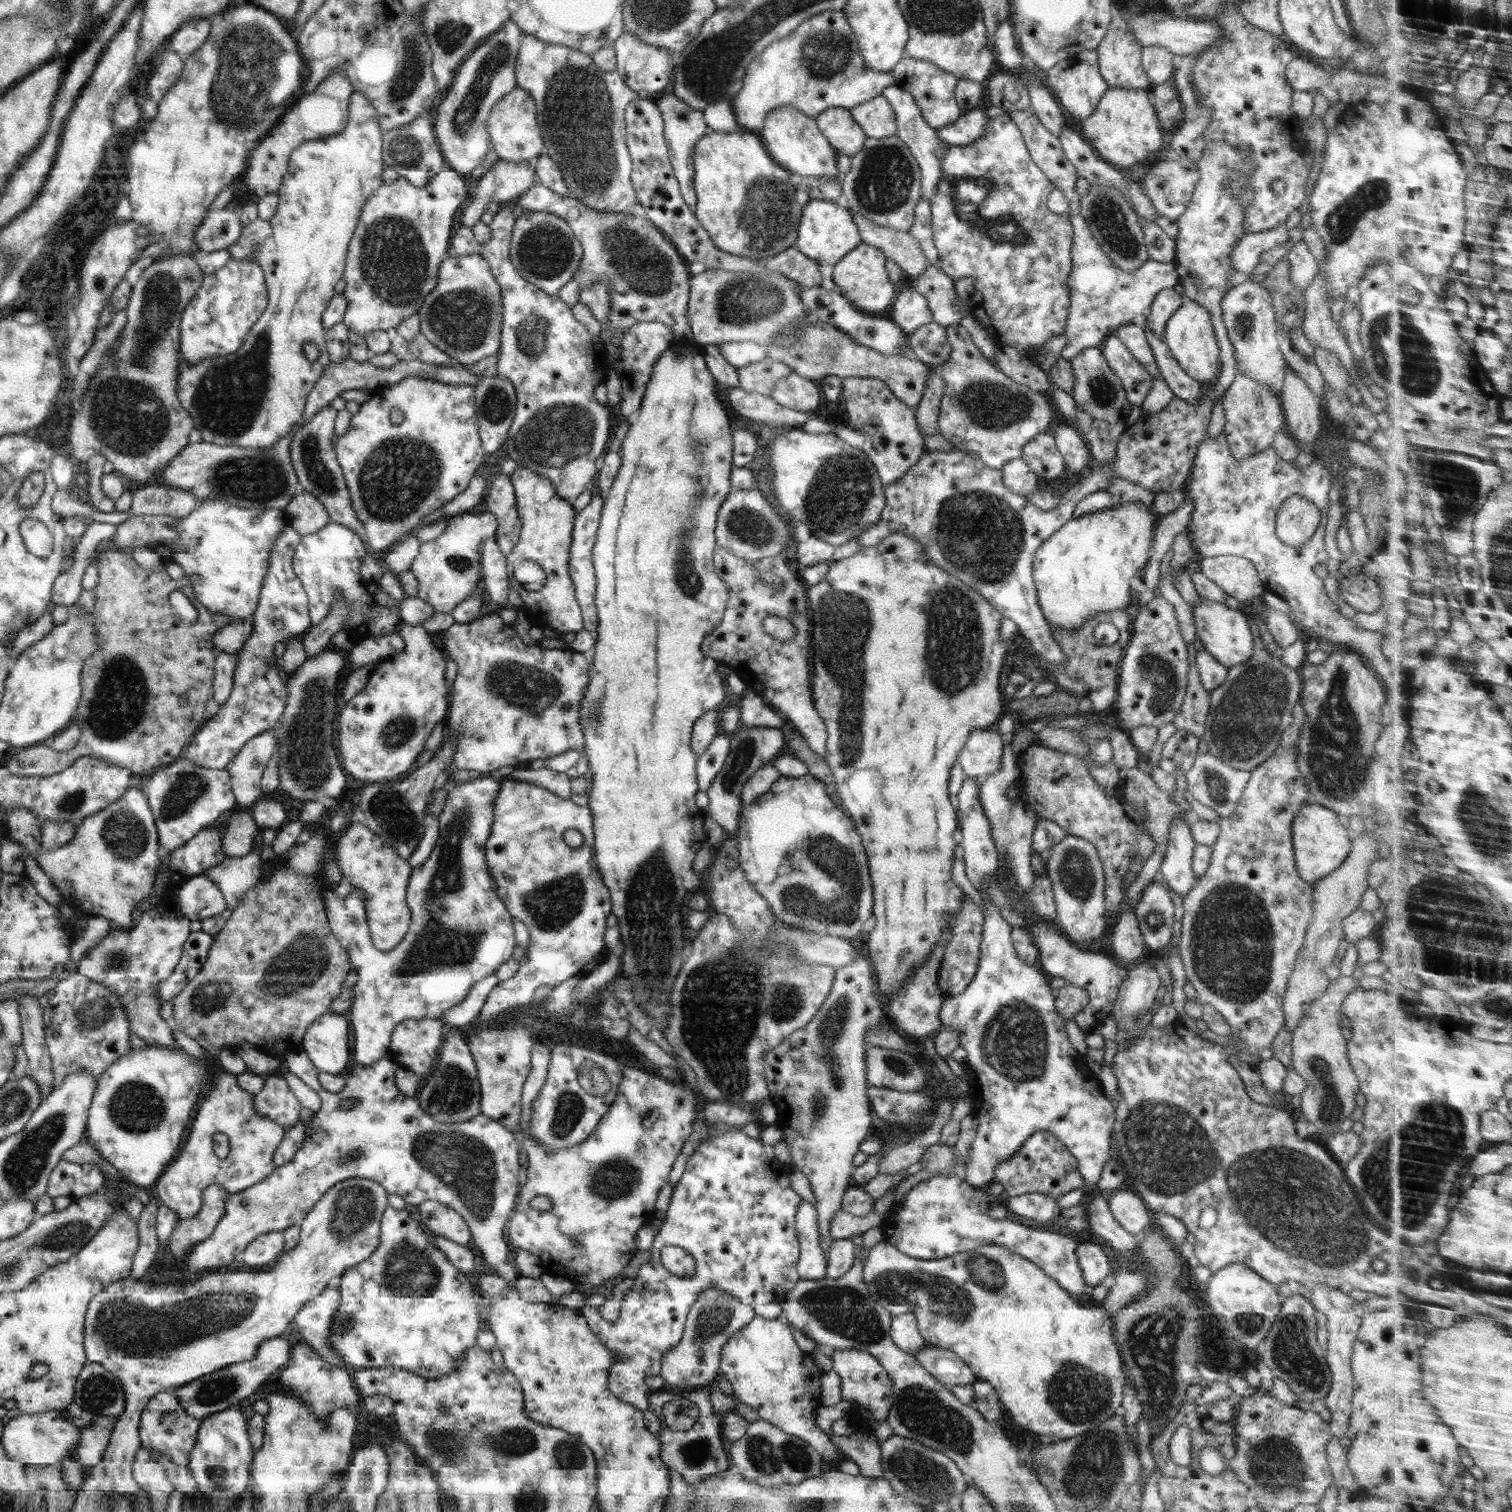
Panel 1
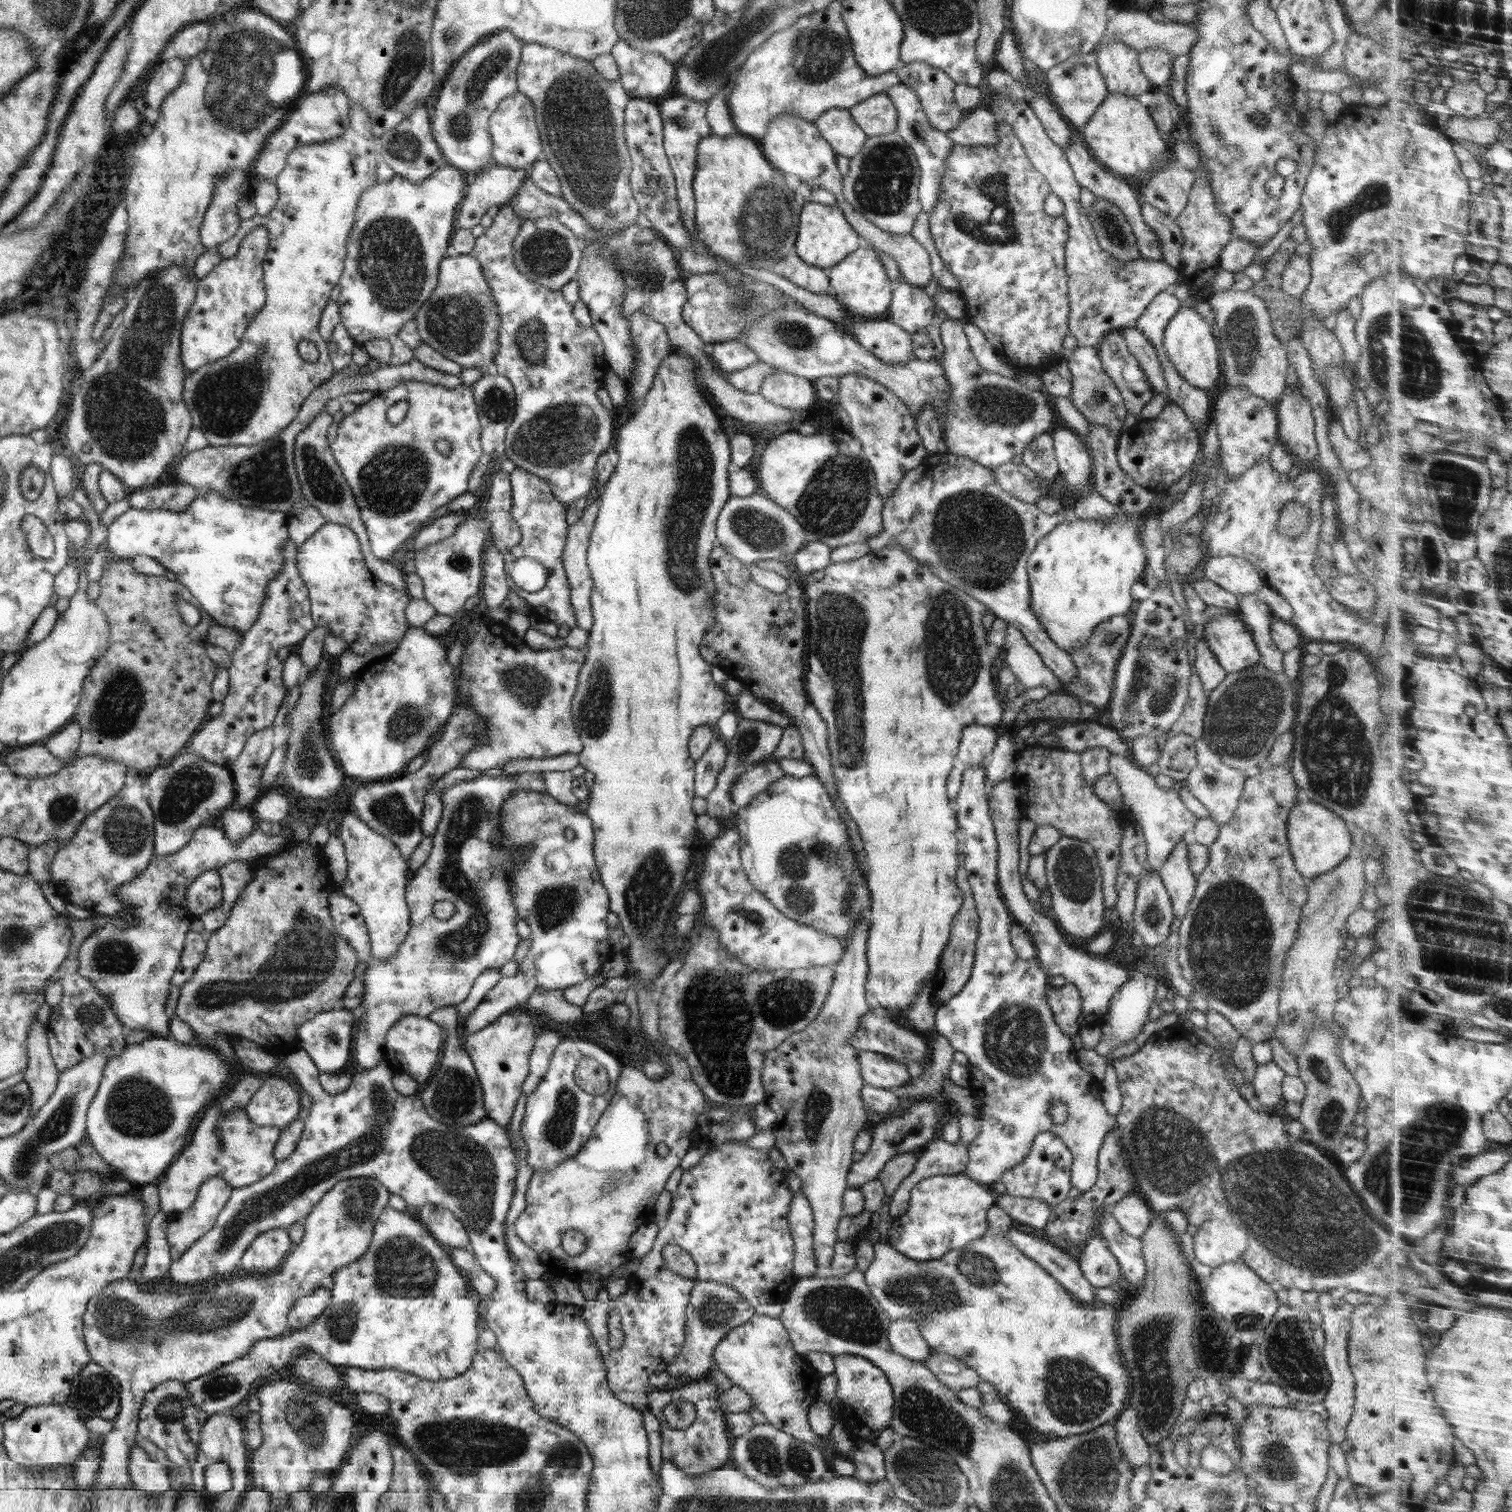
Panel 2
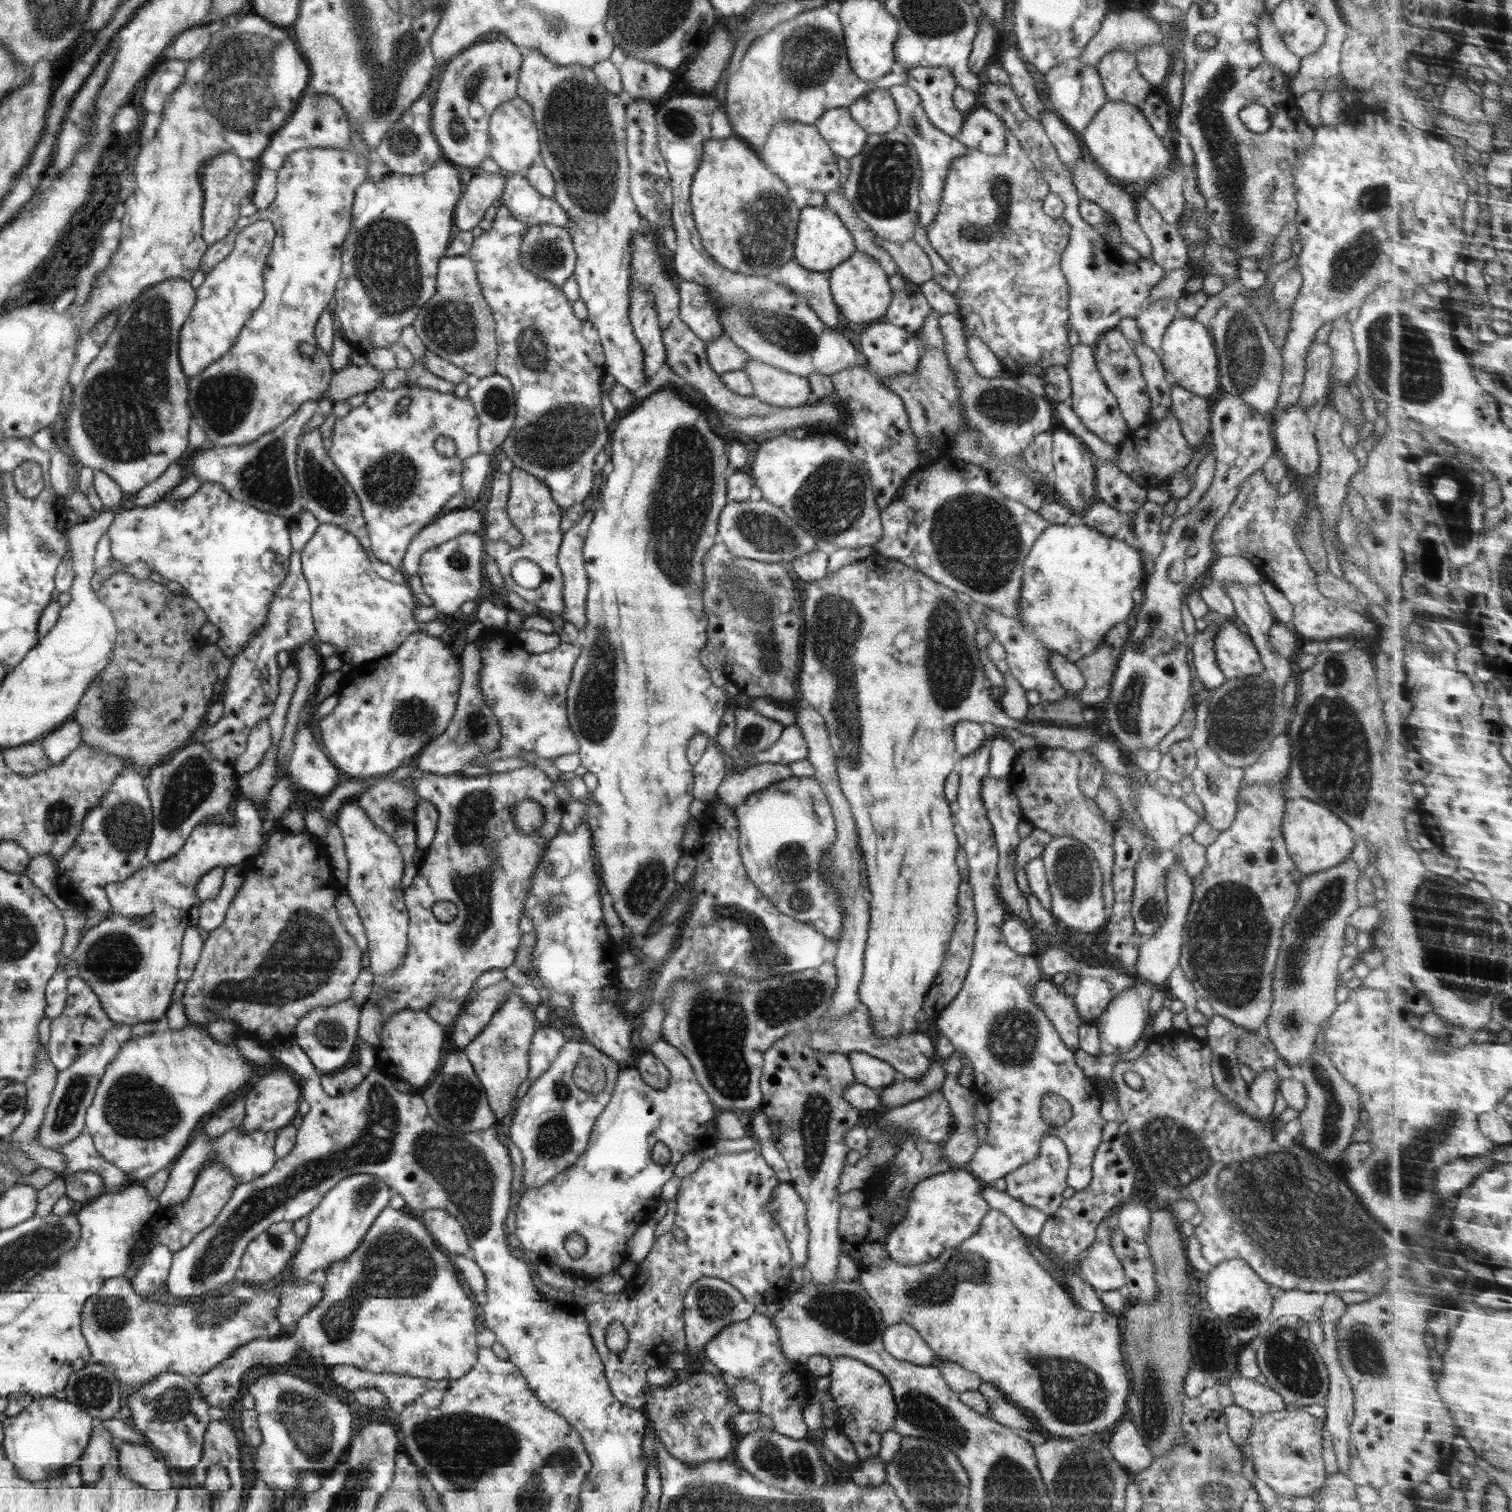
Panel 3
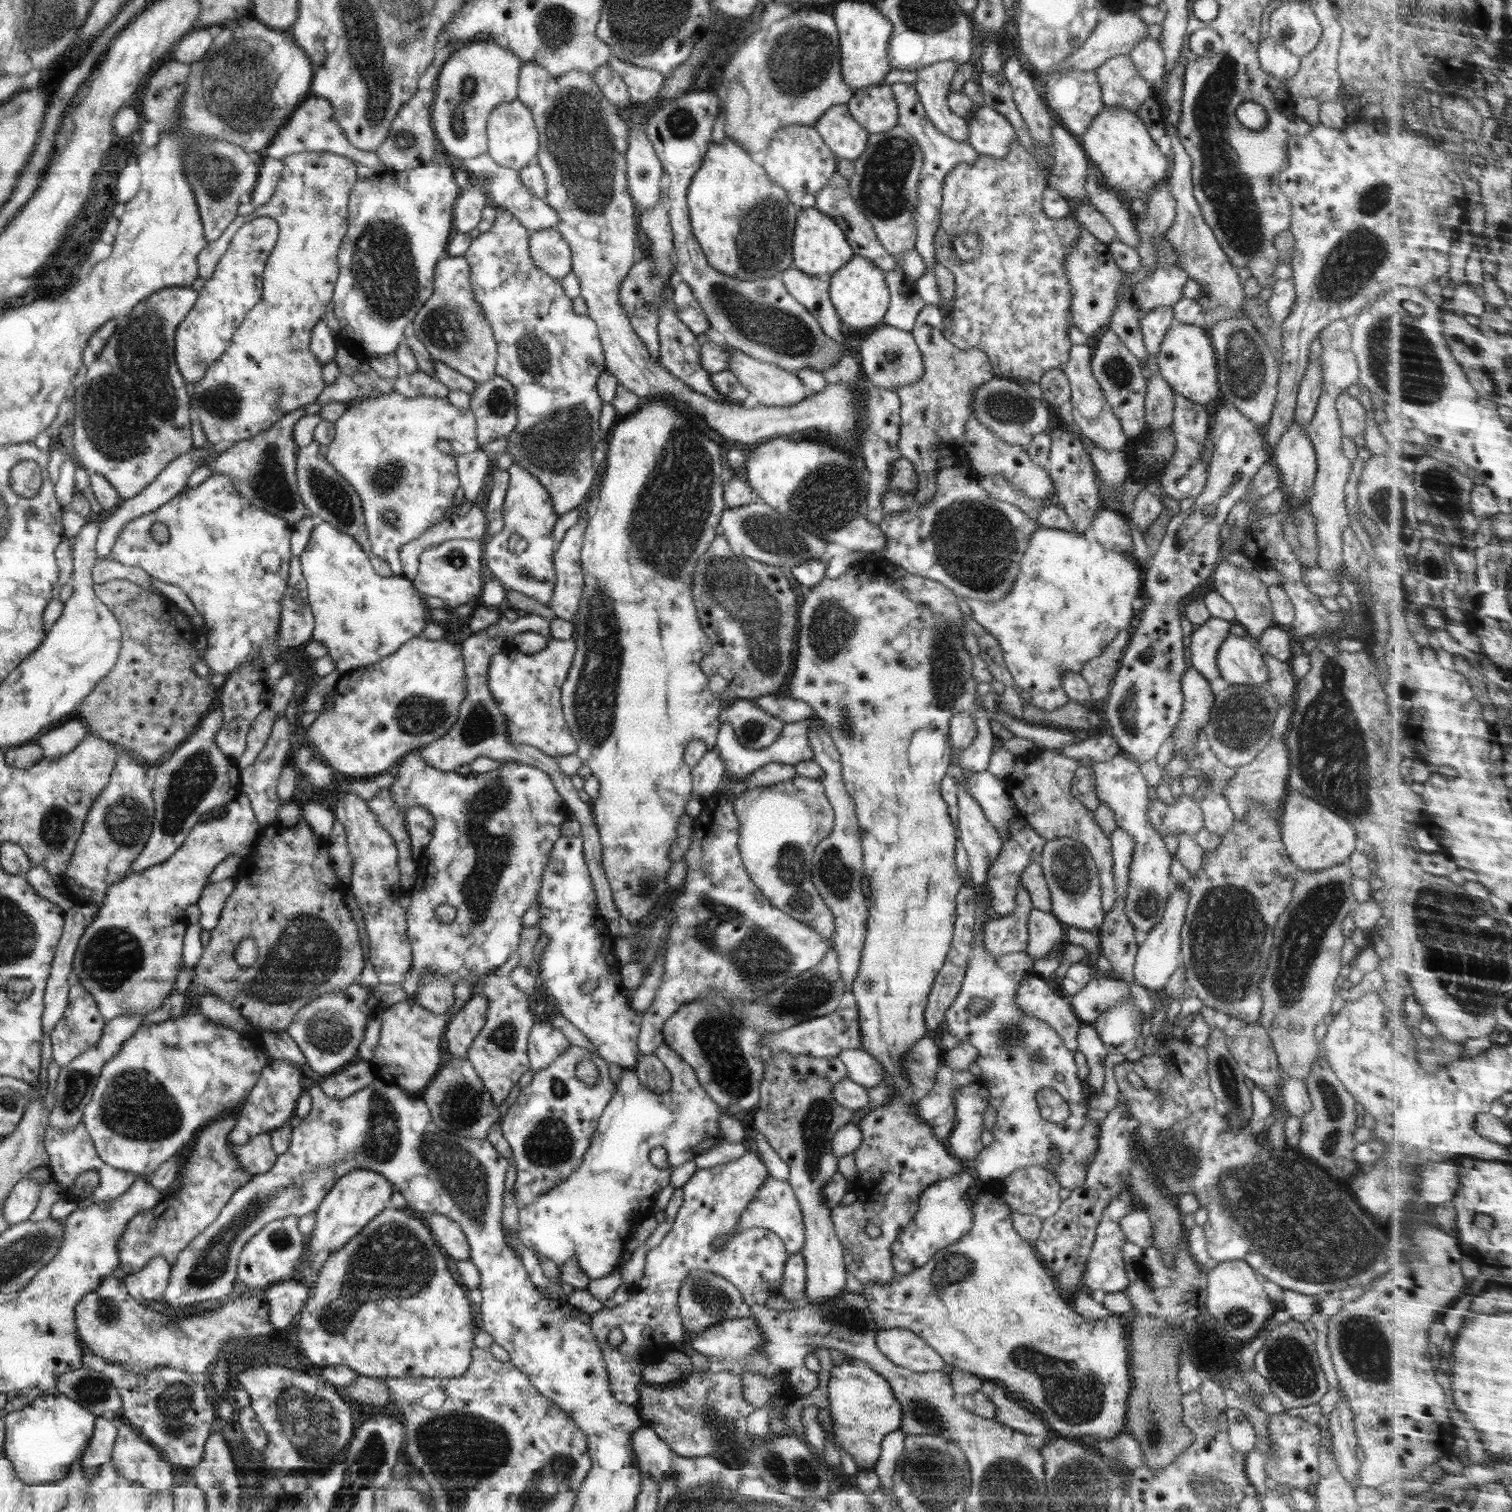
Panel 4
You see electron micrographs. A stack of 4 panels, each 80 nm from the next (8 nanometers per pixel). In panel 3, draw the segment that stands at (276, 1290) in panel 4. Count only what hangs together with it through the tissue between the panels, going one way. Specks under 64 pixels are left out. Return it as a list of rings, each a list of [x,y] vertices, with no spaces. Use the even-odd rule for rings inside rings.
[[[294,1283],[278,1285],[280,1293],[280,1308],[277,1319],[282,1325],[296,1324],[299,1318],[310,1309],[316,1308],[324,1298],[324,1288],[315,1283],[297,1286]]]

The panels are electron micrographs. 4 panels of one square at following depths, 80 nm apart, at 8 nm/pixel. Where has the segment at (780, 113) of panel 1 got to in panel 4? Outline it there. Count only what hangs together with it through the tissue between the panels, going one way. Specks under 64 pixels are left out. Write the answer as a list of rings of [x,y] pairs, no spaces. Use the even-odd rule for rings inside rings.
[[[791,124],[775,132],[762,166],[768,178],[787,192],[804,190],[806,195],[814,195],[828,184],[833,172],[837,170],[837,159],[813,126]]]

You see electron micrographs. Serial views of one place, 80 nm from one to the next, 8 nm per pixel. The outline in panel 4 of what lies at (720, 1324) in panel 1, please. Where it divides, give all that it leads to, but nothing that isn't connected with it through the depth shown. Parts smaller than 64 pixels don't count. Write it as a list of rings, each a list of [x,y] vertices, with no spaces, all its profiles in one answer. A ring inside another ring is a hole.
[[[691,1270],[680,1284],[679,1313],[688,1335],[699,1333],[710,1325],[728,1319],[751,1316],[751,1306],[742,1301],[742,1294],[724,1277],[705,1270]]]

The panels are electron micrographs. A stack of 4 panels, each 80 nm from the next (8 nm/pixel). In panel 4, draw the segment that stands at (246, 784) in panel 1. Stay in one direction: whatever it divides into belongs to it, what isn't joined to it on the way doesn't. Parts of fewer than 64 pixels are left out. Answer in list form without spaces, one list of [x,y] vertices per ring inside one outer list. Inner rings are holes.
[[[271,709],[260,712],[260,715],[254,720],[245,738],[247,743],[245,752],[234,760],[240,771],[256,761],[258,754],[264,750],[272,727],[274,727],[274,721],[276,721],[276,712],[272,712]]]

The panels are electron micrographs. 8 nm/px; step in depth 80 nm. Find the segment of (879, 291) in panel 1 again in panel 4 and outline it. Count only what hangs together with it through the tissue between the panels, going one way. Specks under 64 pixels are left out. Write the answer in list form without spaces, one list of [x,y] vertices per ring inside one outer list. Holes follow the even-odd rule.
[[[854,255],[834,275],[827,277],[830,283],[829,297],[844,326],[849,330],[877,328],[883,324],[891,298],[886,285],[886,271],[882,271],[868,259]]]

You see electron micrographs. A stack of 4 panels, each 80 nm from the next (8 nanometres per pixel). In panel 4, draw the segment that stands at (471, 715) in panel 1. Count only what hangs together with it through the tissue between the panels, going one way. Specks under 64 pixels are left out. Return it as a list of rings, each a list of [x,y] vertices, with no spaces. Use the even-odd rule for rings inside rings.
[[[550,636],[546,648],[530,655],[523,654],[508,643],[492,655],[488,669],[488,690],[498,710],[506,718],[512,744],[532,746],[553,758],[577,752],[578,746],[566,725],[560,700],[575,652],[574,639],[558,640]]]

